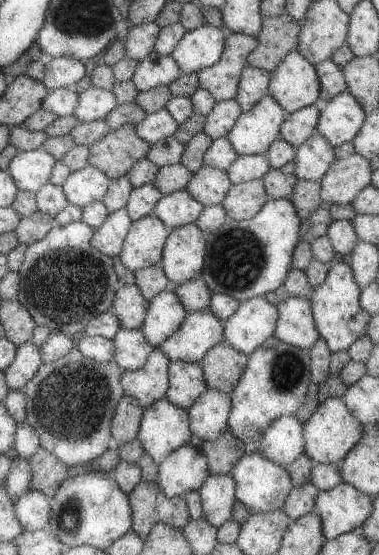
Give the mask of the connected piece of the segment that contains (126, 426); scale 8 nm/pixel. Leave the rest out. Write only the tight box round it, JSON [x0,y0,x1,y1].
[110,395,143,444]

